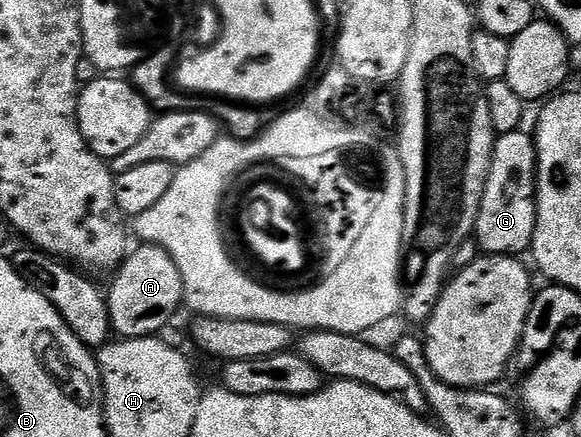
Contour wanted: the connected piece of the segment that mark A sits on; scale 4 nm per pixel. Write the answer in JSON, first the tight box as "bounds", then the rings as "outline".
{"bounds":[106,245,184,339],"outline":[[[139,245],[119,264],[114,272],[111,288],[106,288],[107,308],[111,318],[111,330],[119,339],[155,337],[175,315],[178,307],[184,306],[183,278],[177,261],[169,257],[164,247]]]}

